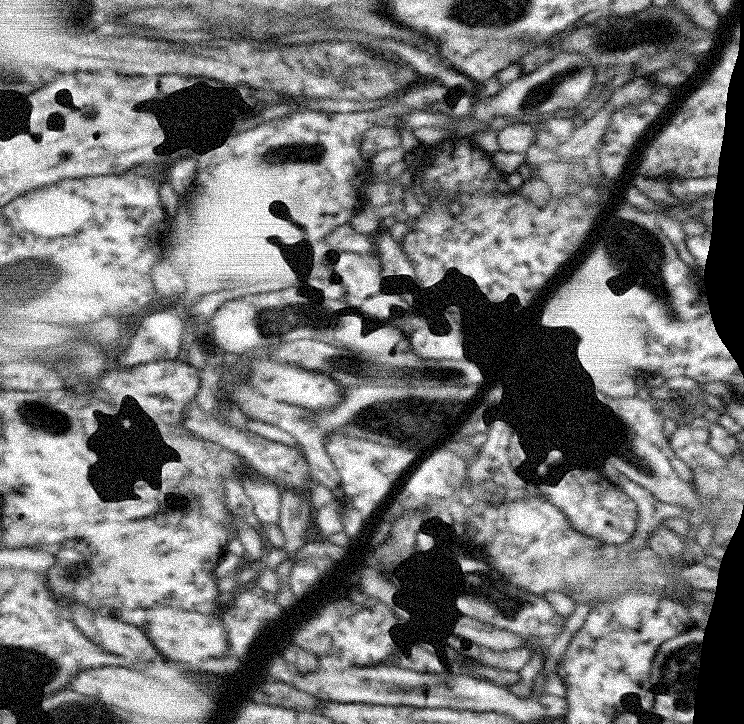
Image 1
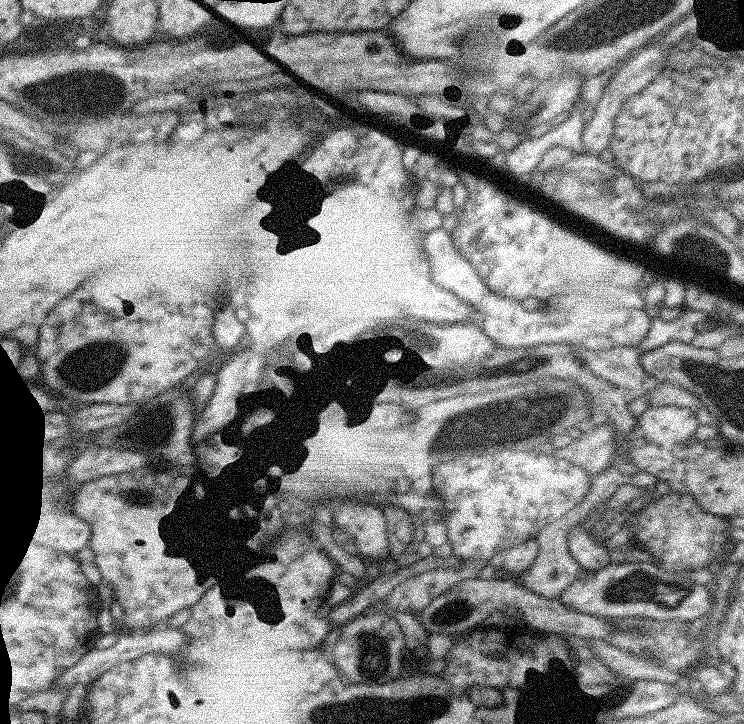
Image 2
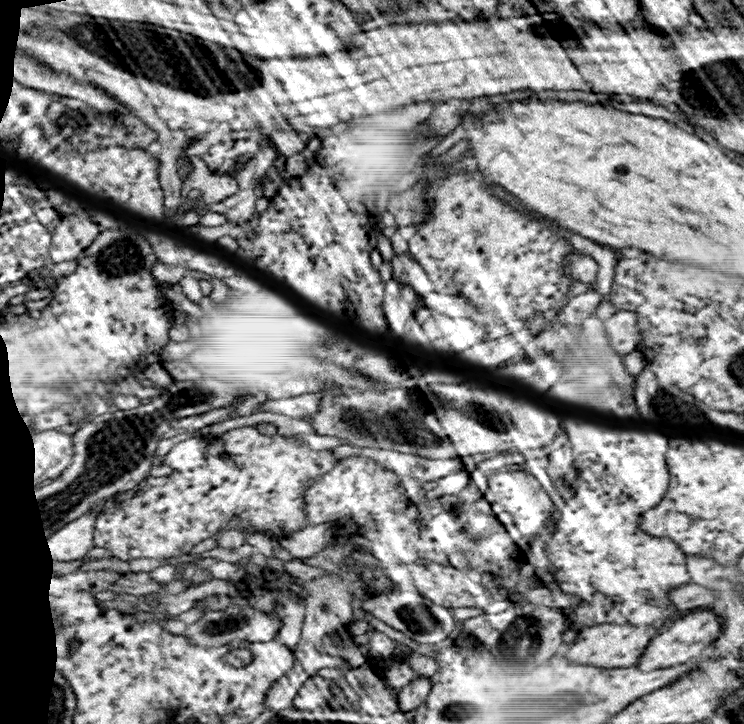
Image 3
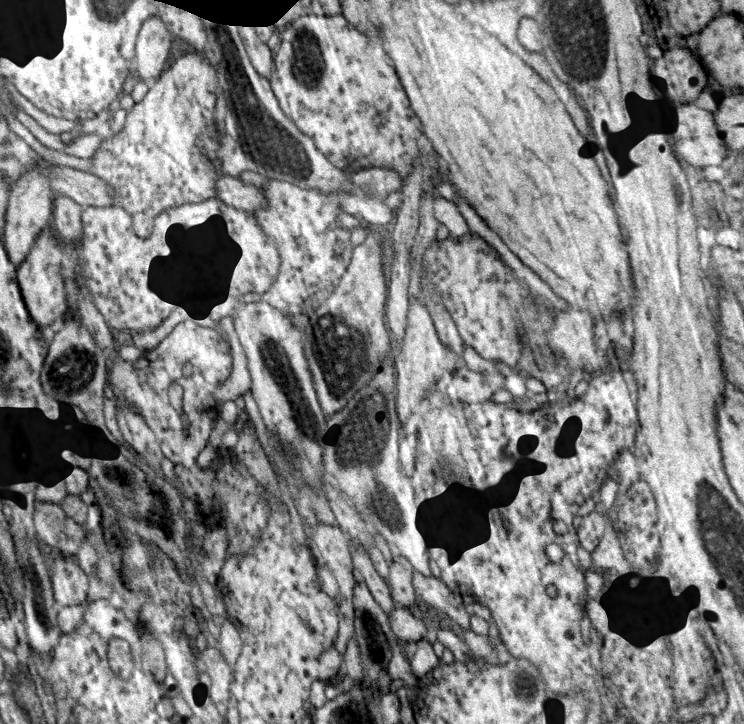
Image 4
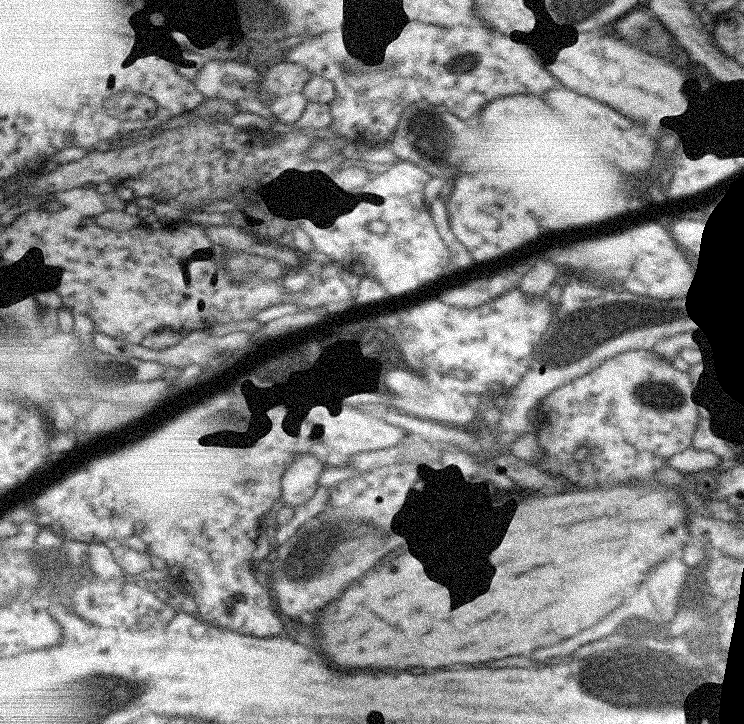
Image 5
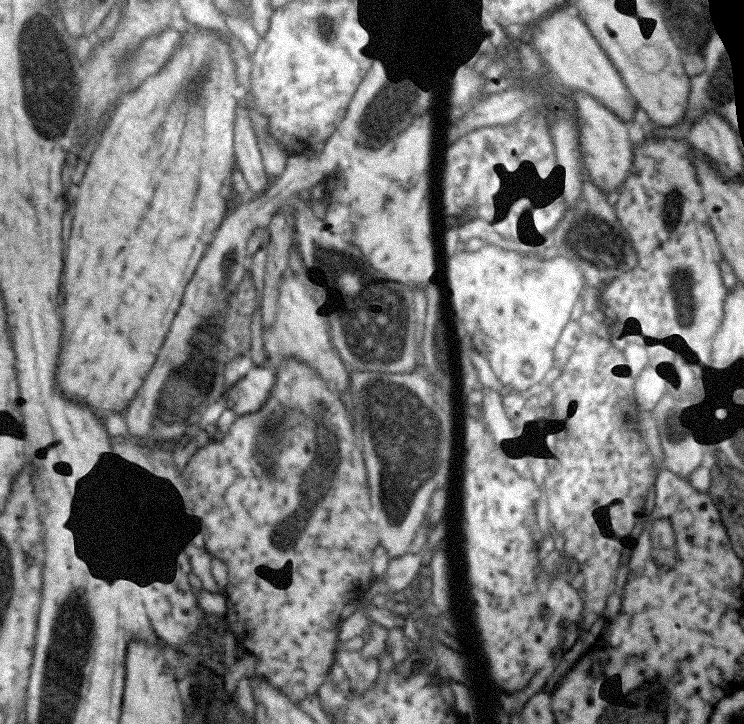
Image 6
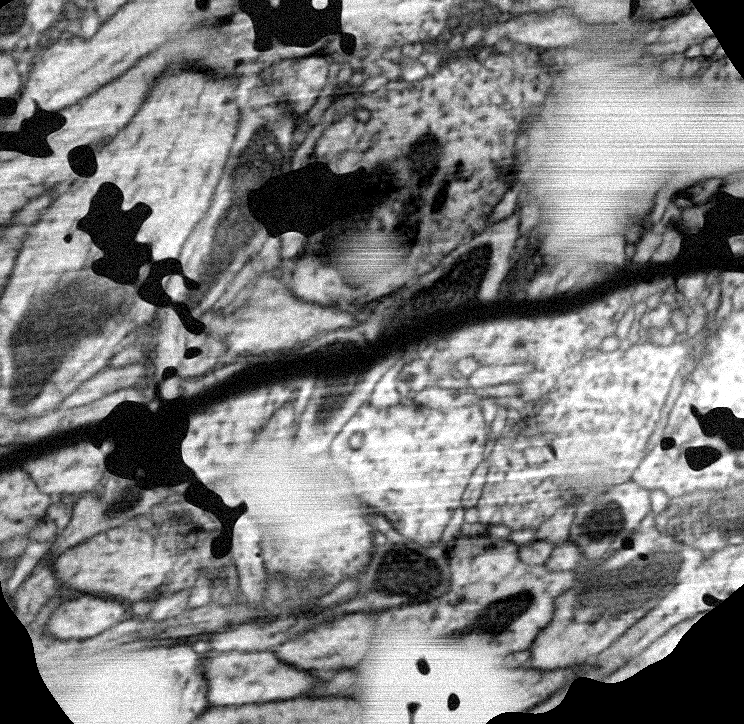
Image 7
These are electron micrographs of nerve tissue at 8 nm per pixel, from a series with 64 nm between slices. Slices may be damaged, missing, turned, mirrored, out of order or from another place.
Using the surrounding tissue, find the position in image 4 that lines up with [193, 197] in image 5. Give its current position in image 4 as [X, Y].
[189, 579]

